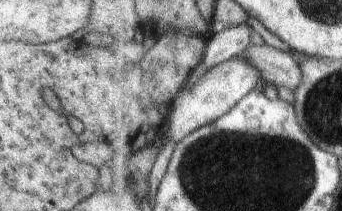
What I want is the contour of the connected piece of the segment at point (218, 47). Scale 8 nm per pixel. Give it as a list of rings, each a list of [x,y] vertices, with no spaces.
[[[241,24],[212,34],[208,42],[206,60],[194,71],[189,84],[196,82],[213,66],[233,58],[239,58],[242,51],[253,44],[253,33],[255,33],[255,29],[251,25]]]

